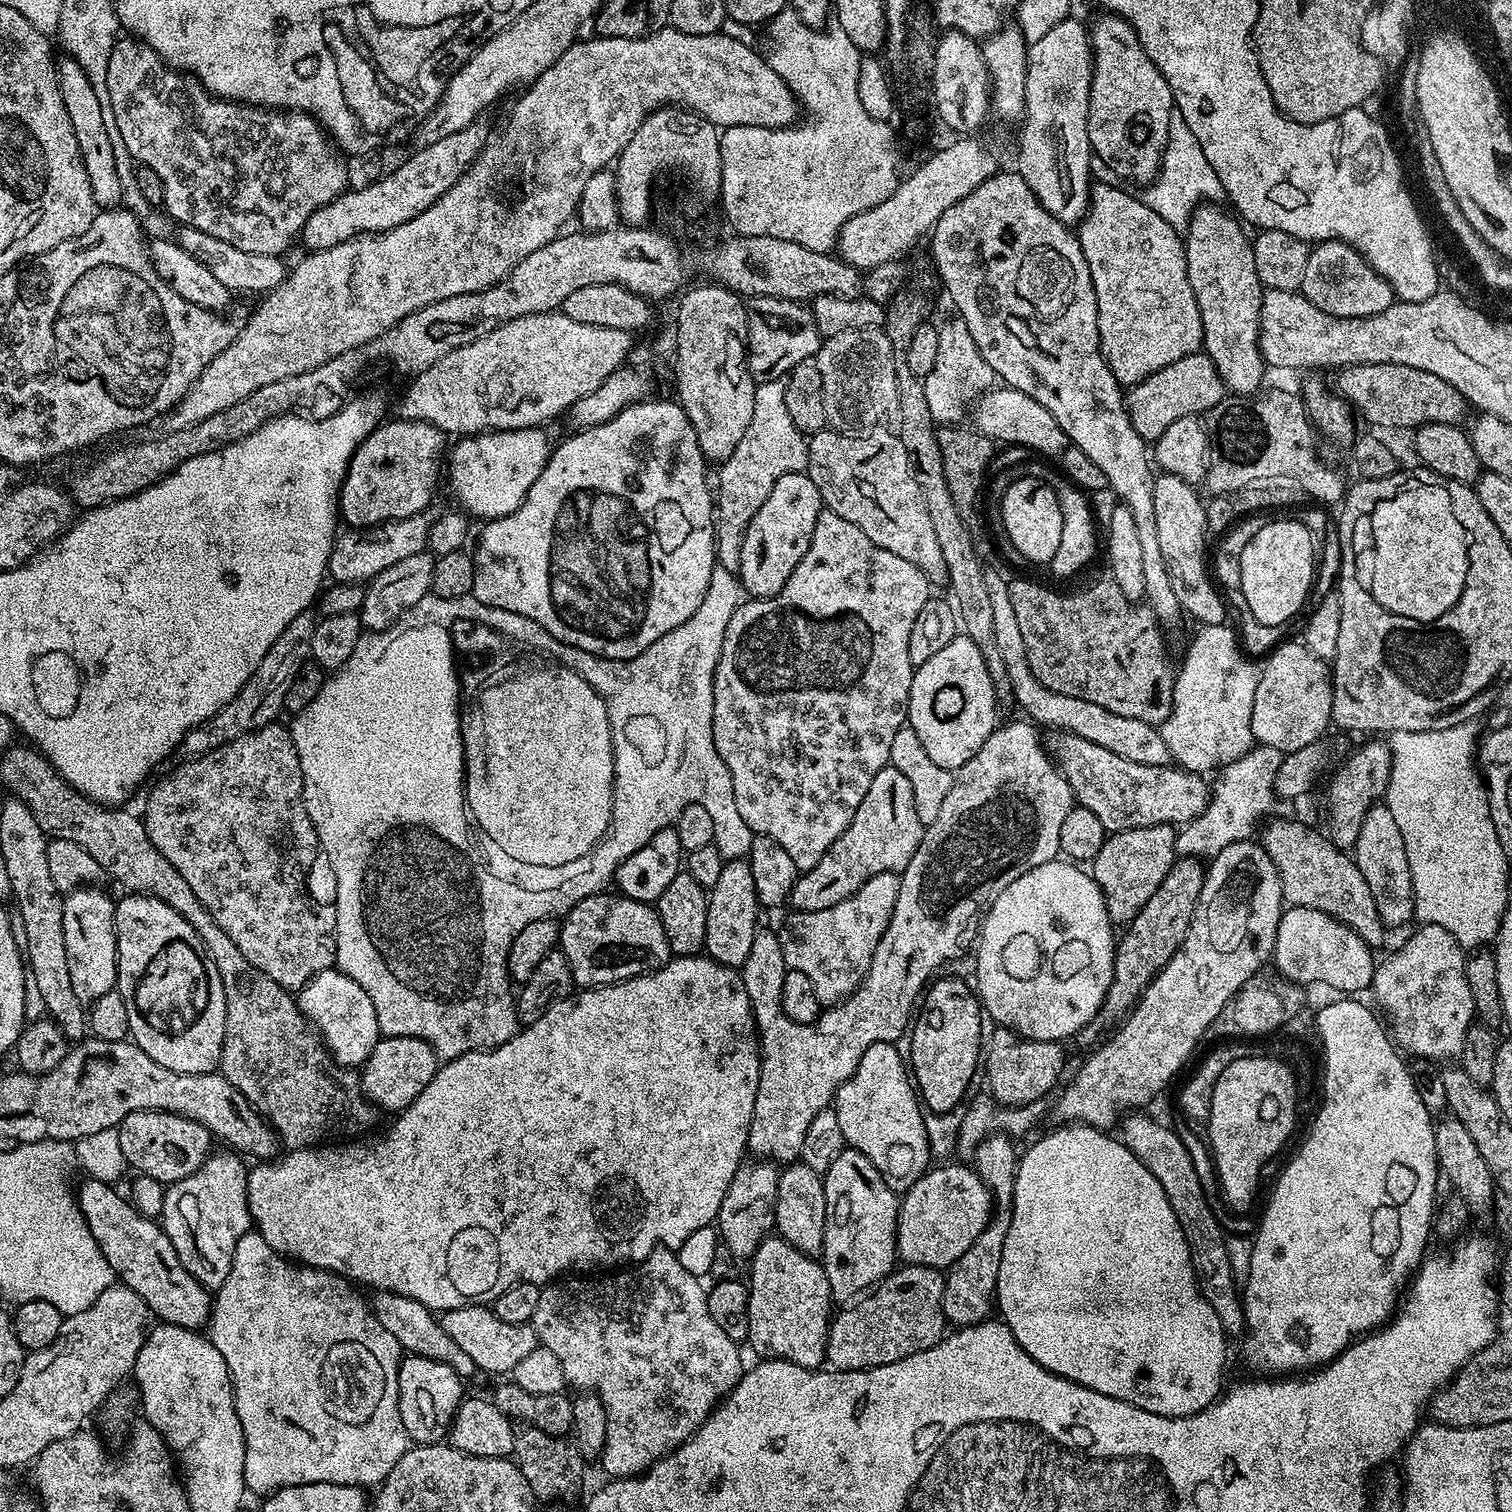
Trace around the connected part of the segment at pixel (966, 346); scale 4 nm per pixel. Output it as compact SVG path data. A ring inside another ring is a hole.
M954 316L952 320L941 323L938 330L937 361L934 370L923 377L926 404L937 425L956 426L963 421L966 401L973 401L989 391L995 385L996 375L982 358L964 319Z

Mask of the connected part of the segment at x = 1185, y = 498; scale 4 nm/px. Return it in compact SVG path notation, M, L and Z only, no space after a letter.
M1168 473L1157 475L1154 488L1154 518L1158 531L1158 542L1161 543L1162 558L1166 561L1167 573L1173 583L1174 594L1178 597L1181 611L1198 620L1199 625L1220 625L1227 621L1226 606L1222 600L1223 595L1213 582L1208 567L1208 553L1206 544L1208 538L1205 528L1205 503L1196 494L1197 489L1185 480Z

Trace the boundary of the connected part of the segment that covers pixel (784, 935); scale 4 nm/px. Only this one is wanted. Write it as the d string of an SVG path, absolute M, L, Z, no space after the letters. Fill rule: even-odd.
M895 872L874 874L857 890L853 896L830 906L830 910L814 910L813 912L793 911L792 916L784 920L784 929L779 929L780 945L784 962L788 968L802 970L810 983L814 985L814 994L818 994L821 1006L835 1006L851 997L864 981L864 975L870 970L870 962L874 958L874 950L894 914L894 902L898 902L900 877Z

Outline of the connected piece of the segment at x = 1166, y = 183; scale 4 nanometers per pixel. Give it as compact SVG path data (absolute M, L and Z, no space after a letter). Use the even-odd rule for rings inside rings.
M1179 114L1170 118L1168 141L1164 147L1164 156L1160 159L1160 171L1155 180L1143 189L1142 199L1154 214L1166 218L1170 226L1178 230L1187 229L1188 220L1199 204L1220 202L1225 199L1222 182L1218 182L1218 174L1214 174L1214 166L1206 162L1206 154L1202 154L1202 146L1198 146L1198 138L1186 126Z

